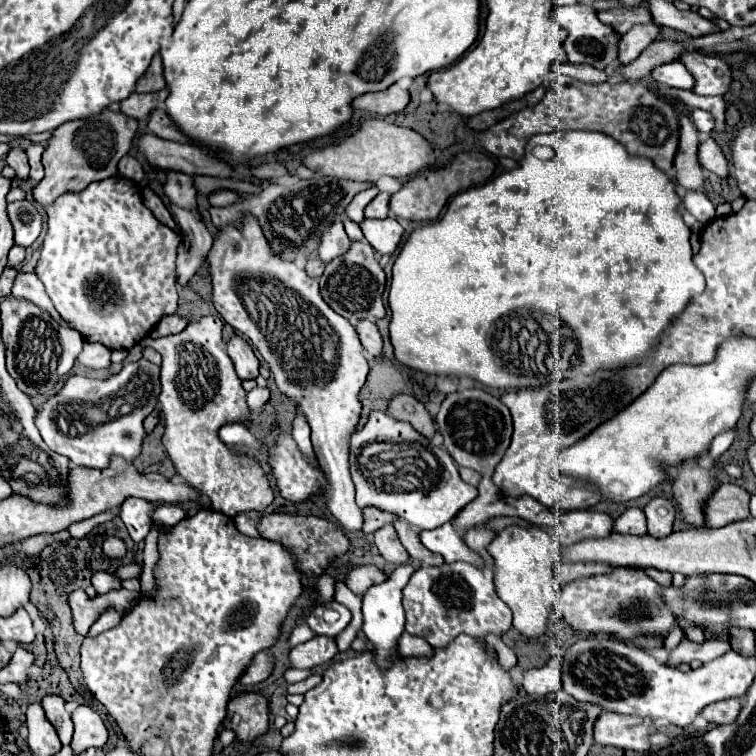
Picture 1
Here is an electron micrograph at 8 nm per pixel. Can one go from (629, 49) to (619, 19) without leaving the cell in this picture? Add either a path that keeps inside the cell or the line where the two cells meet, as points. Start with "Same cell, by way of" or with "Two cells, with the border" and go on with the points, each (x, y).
Two cells, with the border (621, 37), (624, 34), (626, 34), (628, 30), (631, 30), (632, 28), (635, 28), (639, 25), (648, 24), (648, 22), (651, 22), (652, 20)

